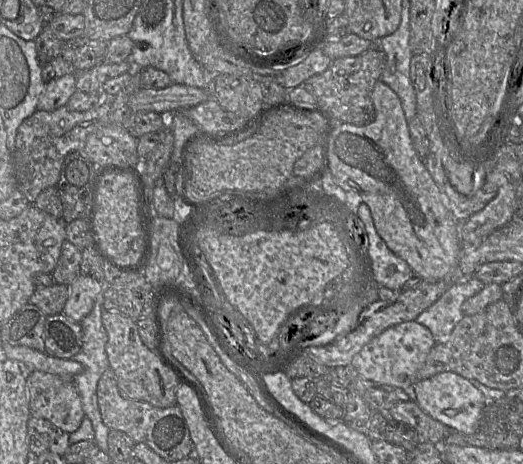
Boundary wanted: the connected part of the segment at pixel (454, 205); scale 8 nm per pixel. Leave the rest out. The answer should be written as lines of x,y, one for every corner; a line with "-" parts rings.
445,171
443,189
443,203
452,212
455,218
461,222
466,221
473,214
481,211
498,192
498,186
491,182
485,182
474,195
465,196
459,193
448,179

